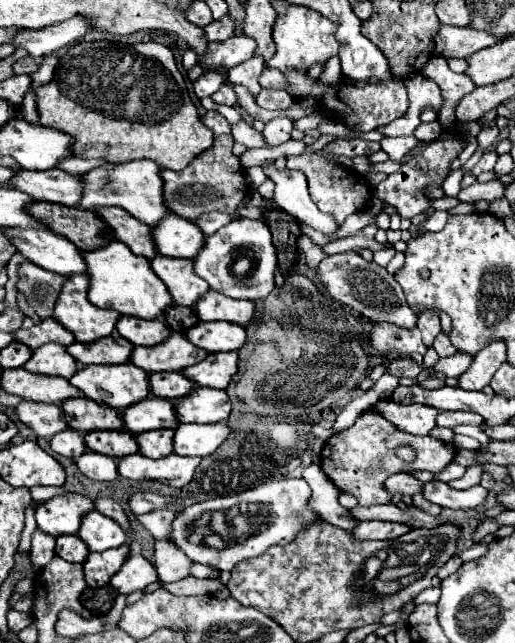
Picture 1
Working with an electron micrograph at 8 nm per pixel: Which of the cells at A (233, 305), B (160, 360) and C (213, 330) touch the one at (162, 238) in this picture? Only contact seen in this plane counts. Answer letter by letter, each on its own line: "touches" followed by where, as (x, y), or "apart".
A: apart
B: apart
C: apart

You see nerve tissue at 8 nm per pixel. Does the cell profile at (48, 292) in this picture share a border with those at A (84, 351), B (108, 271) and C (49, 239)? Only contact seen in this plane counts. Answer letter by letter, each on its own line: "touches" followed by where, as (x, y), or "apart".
A: apart
B: apart
C: touches (45, 269)

